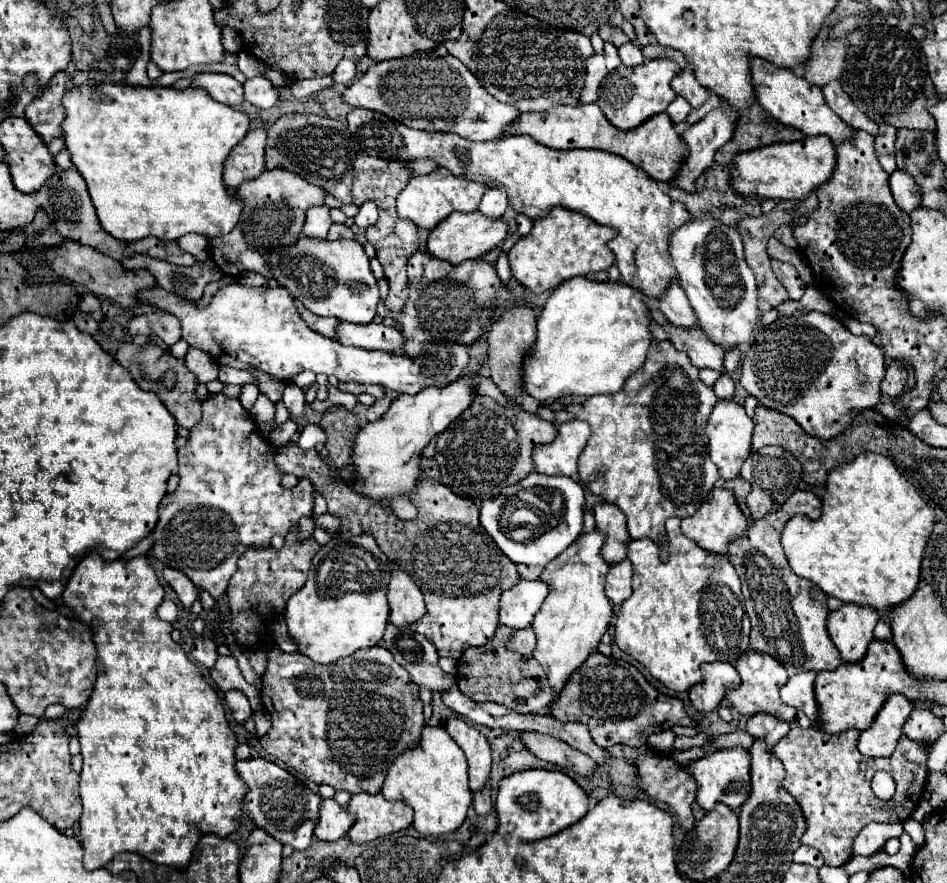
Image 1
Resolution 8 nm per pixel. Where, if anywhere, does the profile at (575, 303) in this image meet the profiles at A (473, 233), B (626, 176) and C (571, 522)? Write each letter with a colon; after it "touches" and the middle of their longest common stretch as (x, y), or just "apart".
A: apart
B: touches (635, 288)
C: apart

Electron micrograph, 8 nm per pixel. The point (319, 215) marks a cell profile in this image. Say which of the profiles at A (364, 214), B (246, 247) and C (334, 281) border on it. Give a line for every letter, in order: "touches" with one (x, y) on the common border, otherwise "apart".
A: apart
B: touches (305, 216)
C: touches (314, 237)

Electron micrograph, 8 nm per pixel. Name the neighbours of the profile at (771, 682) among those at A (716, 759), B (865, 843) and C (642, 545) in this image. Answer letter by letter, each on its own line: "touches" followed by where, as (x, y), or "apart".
A: apart
B: apart
C: touches (740, 656)

